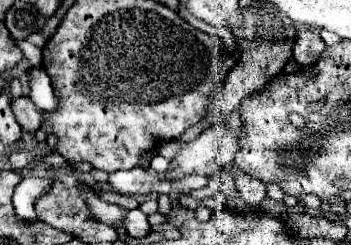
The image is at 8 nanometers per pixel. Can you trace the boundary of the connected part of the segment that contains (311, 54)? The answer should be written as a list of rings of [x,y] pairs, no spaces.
[[[299,31],[293,47],[293,59],[299,67],[309,67],[319,59],[319,53],[323,53],[323,49],[325,43],[317,31]]]

